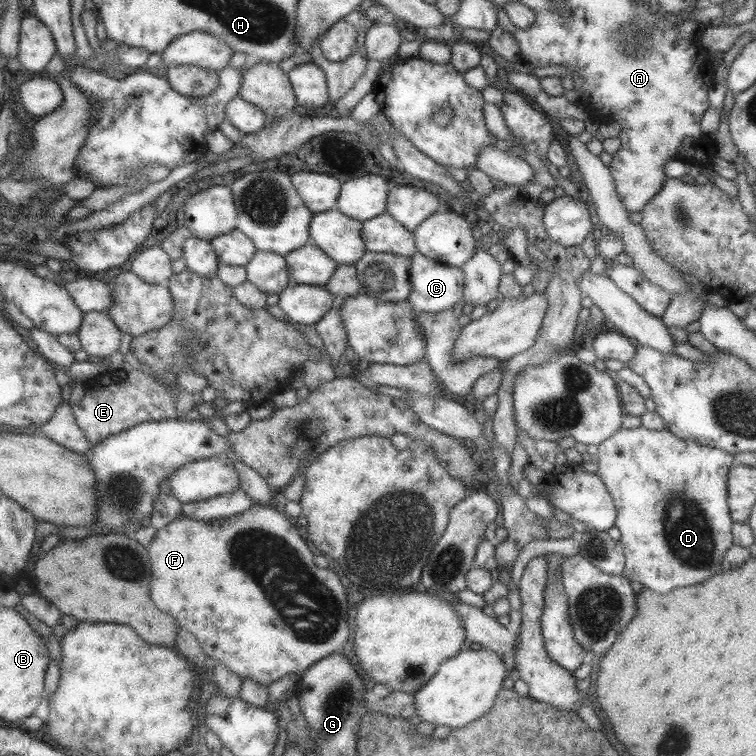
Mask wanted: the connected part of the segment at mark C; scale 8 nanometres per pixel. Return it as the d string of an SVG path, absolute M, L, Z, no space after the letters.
M416 252L410 256L408 271L410 289L406 299L409 300L413 311L435 315L437 312L458 307L461 303L464 278L460 268L437 262L434 258Z

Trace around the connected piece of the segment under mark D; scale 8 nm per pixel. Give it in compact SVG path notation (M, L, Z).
M641 425L616 430L598 444L596 457L596 475L603 481L616 509L614 527L621 533L618 542L623 547L623 577L665 594L675 588L675 584L699 584L721 570L721 558L733 545L726 480L731 465L739 462L739 457L693 440L681 440L665 428L647 430Z

